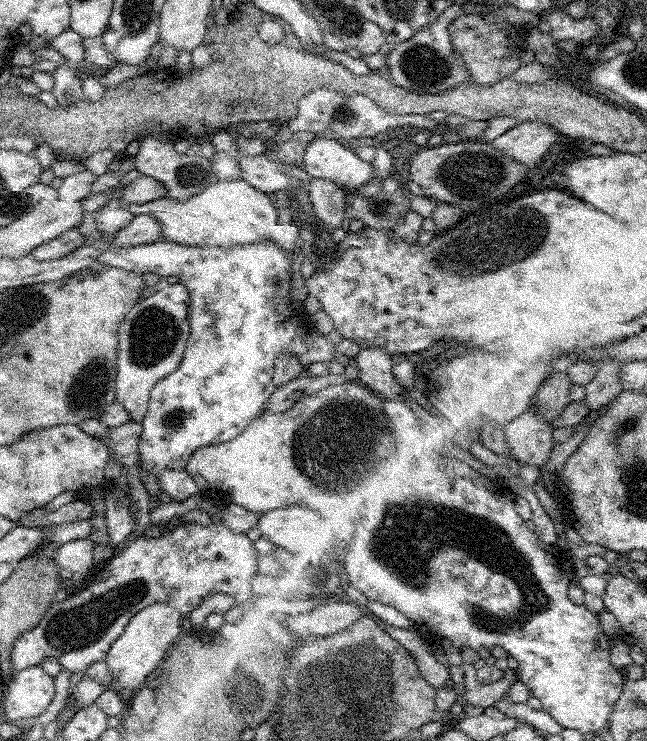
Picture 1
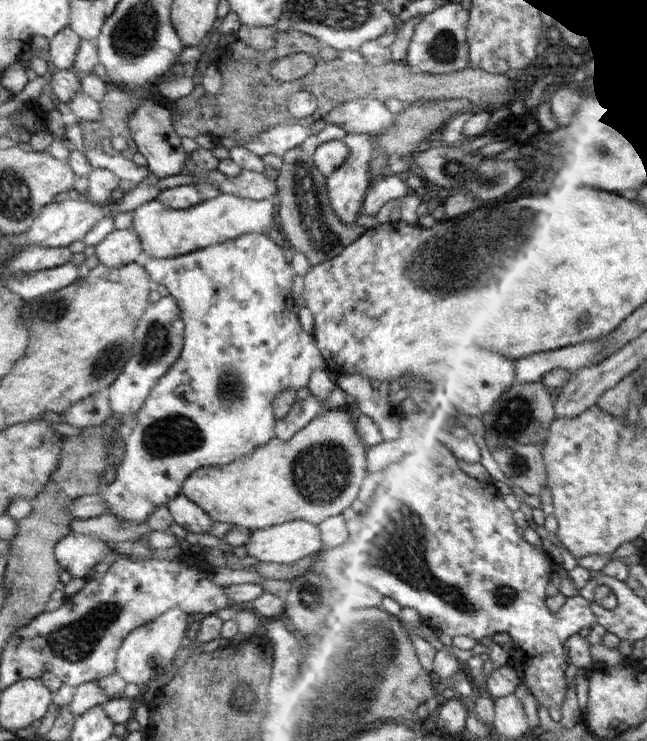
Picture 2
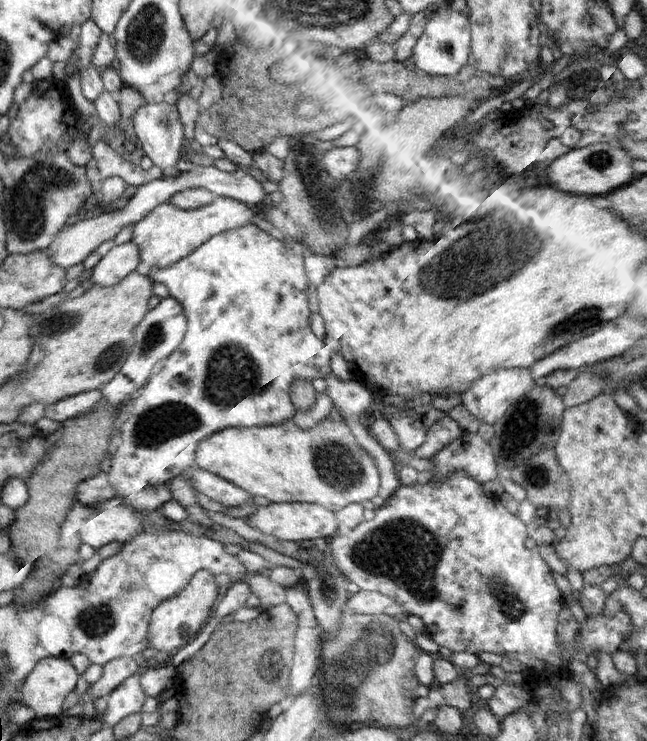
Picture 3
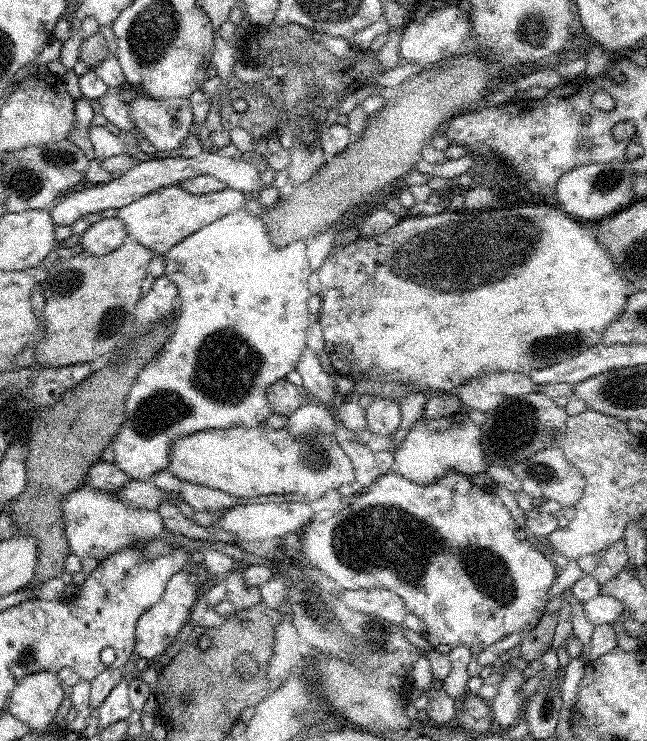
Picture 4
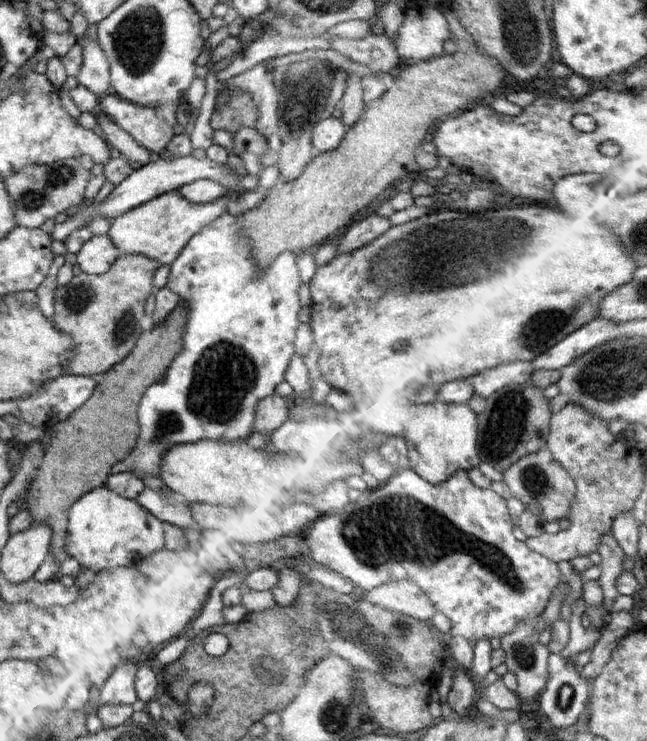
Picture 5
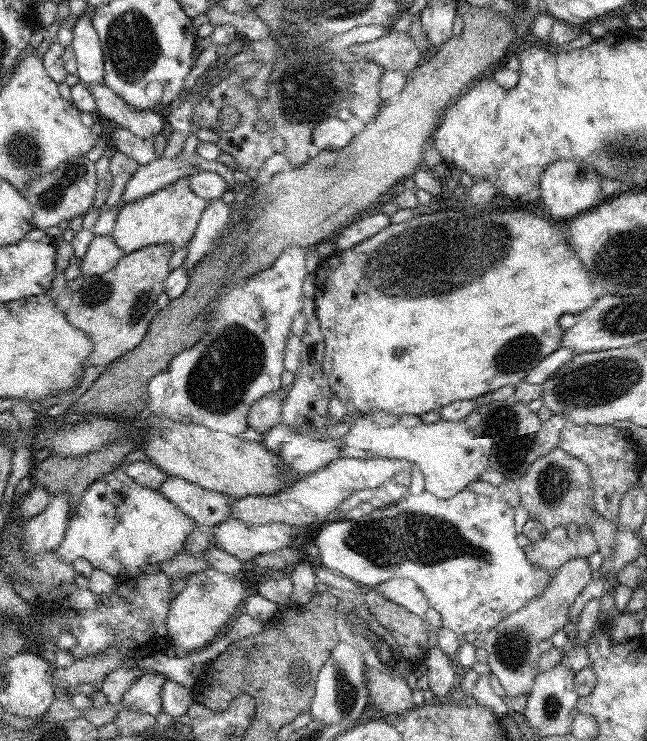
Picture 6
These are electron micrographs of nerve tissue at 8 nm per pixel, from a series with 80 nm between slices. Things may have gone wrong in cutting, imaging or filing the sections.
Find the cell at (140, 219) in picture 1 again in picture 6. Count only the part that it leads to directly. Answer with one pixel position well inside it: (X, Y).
(103, 255)

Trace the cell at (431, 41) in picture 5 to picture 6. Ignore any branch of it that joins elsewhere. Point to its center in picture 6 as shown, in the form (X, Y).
(438, 17)

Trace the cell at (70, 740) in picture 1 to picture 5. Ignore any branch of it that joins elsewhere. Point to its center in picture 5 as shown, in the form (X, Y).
(121, 689)

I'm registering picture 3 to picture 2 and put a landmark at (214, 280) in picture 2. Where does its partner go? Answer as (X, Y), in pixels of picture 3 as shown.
(214, 275)

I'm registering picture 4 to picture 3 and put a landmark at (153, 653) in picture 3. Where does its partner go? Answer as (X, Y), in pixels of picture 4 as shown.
(133, 666)

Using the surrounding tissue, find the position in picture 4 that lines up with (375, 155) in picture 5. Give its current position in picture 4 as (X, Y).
(383, 155)

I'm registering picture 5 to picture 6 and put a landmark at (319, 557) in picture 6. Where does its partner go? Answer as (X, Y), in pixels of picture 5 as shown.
(305, 549)

